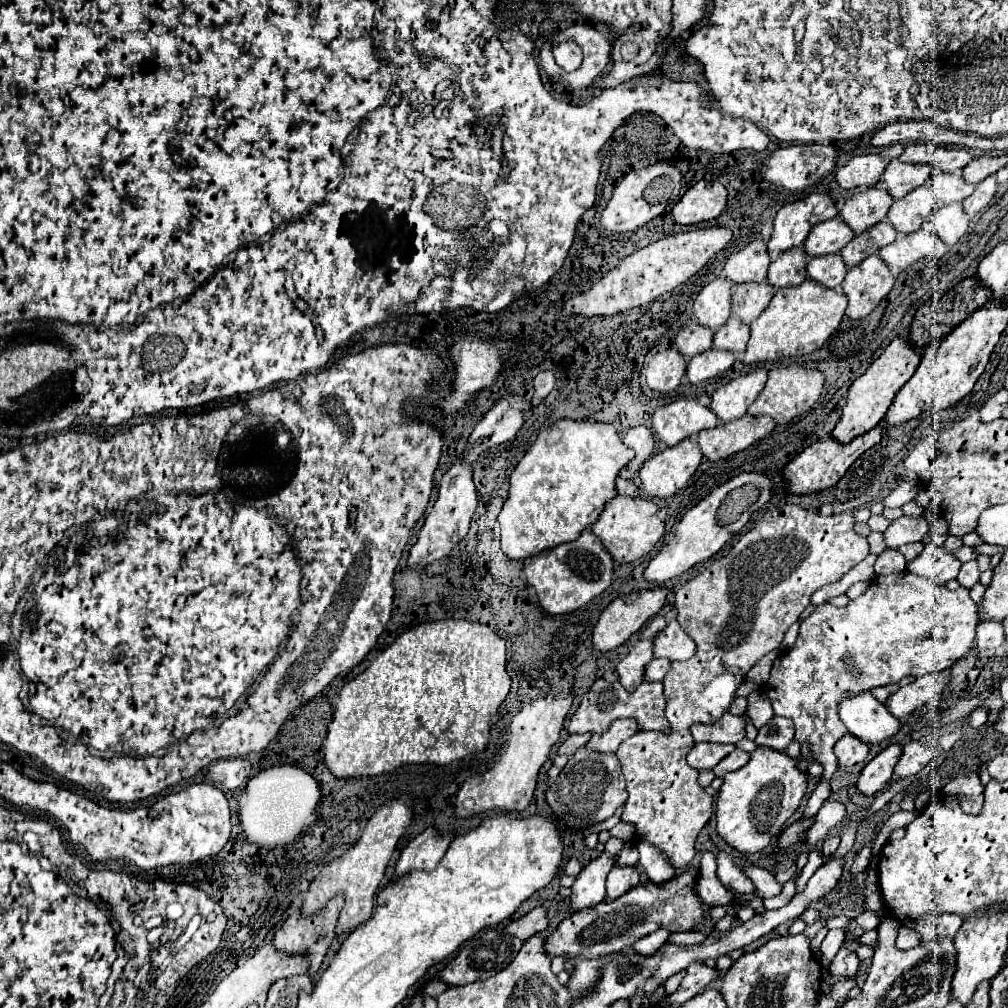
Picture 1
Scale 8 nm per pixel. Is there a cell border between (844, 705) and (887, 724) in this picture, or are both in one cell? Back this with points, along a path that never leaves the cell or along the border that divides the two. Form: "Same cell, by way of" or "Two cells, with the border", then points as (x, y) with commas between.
Same cell, by way of (868, 716)

